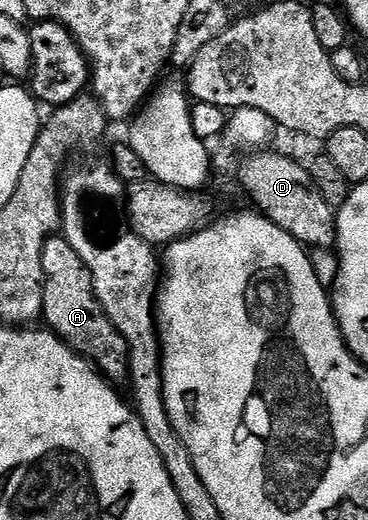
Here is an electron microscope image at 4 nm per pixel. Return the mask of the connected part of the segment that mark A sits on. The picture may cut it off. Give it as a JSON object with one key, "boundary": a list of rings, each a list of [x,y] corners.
{"boundary":[[[55,234],[46,241],[42,251],[42,314],[45,327],[60,337],[73,352],[90,361],[97,371],[111,382],[125,381],[130,374],[128,342],[112,326],[108,314],[100,306],[94,293],[92,274],[86,269],[84,258],[72,250],[69,239]]]}

